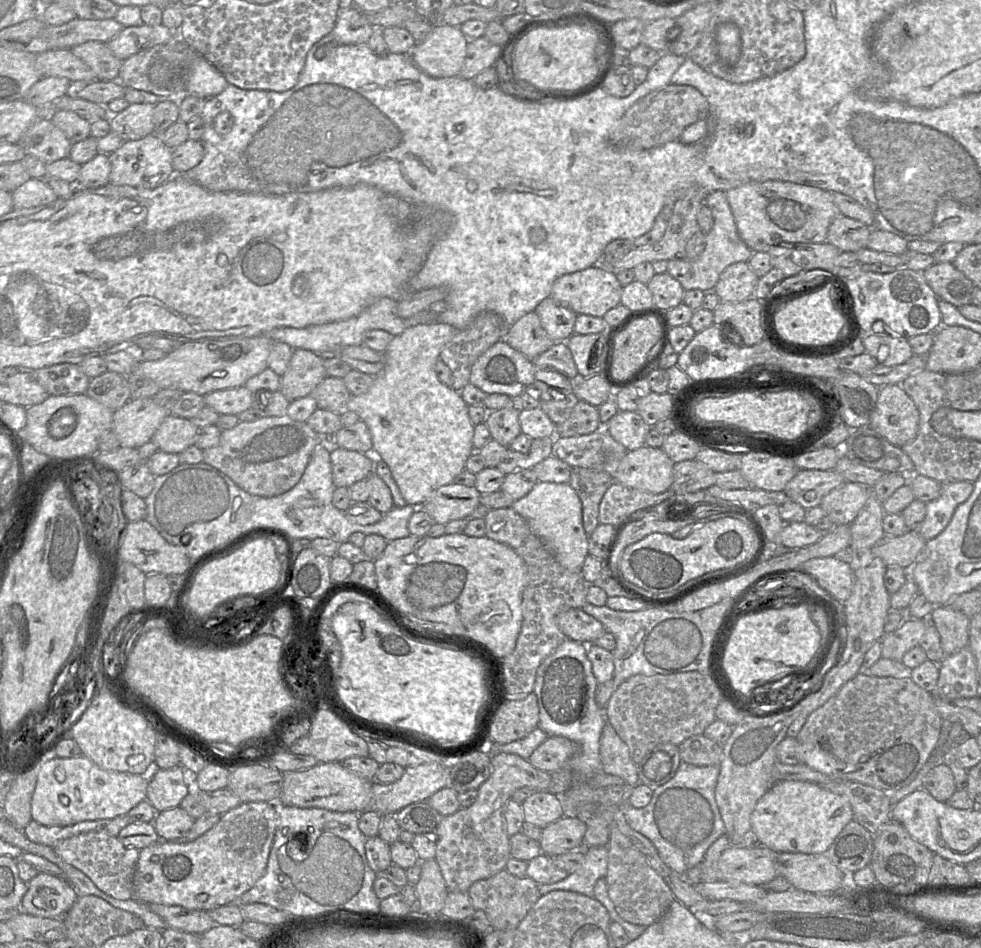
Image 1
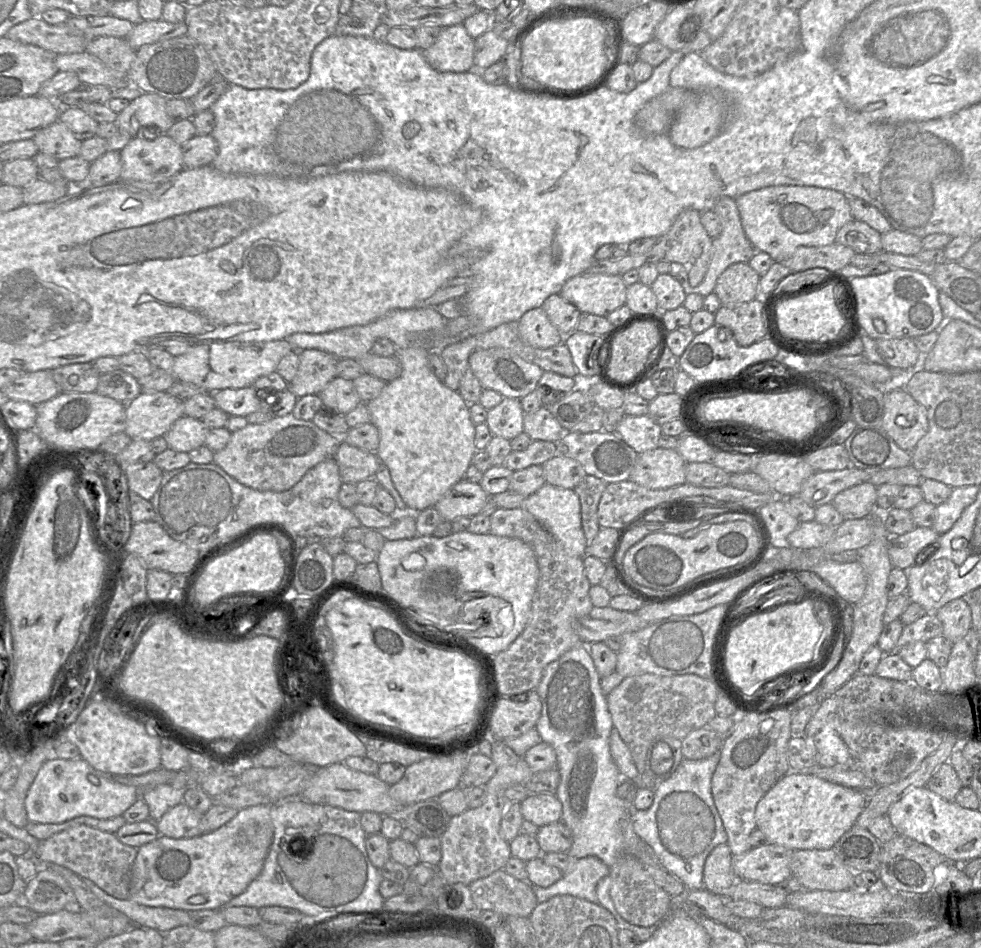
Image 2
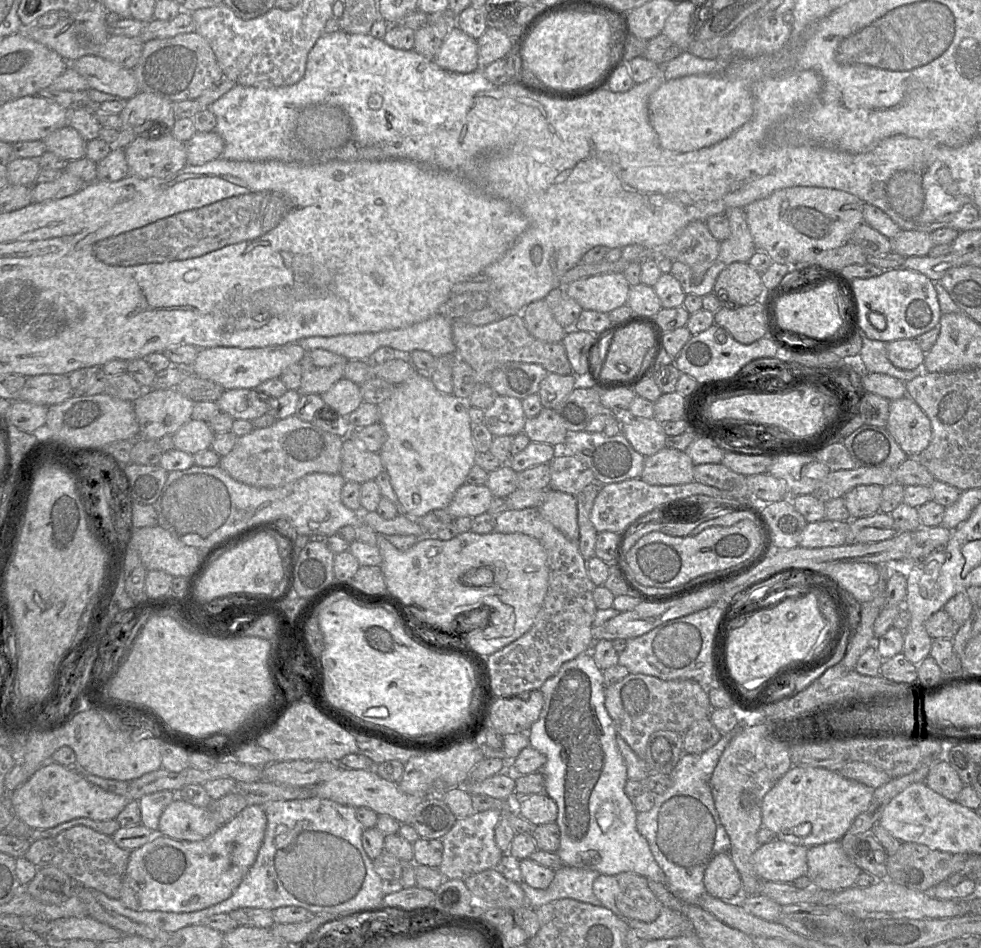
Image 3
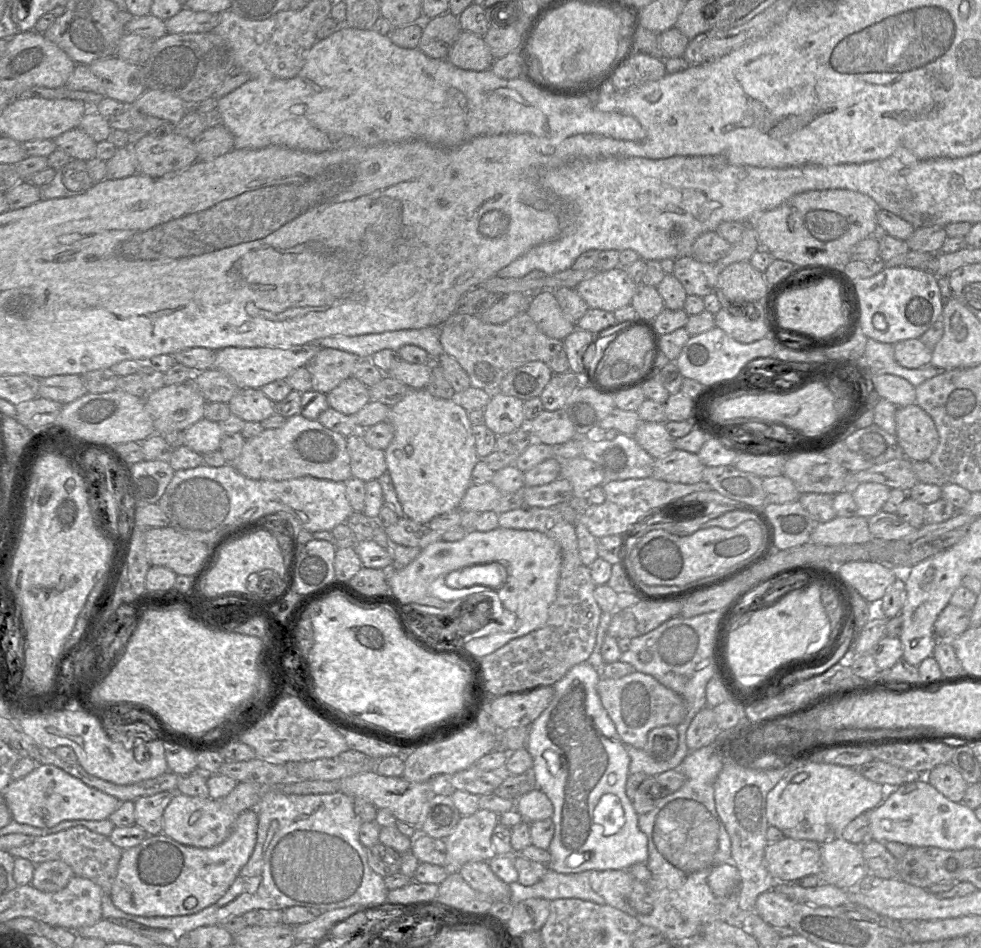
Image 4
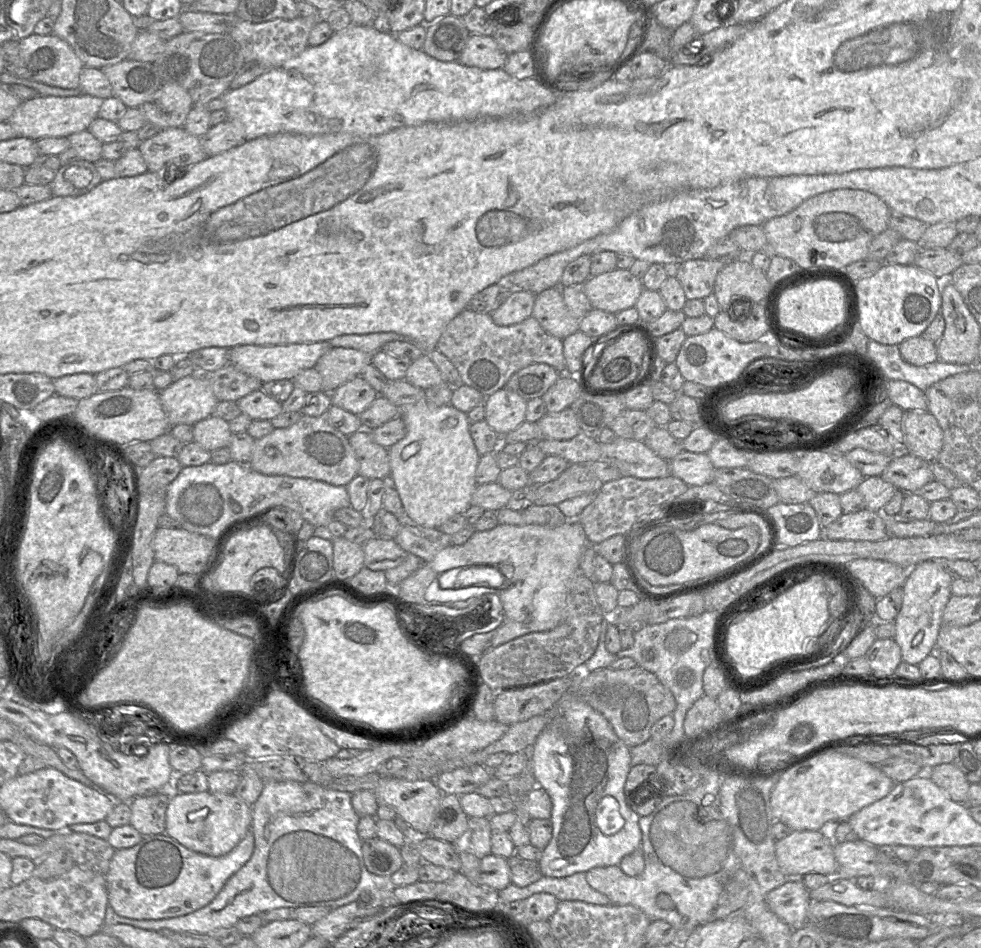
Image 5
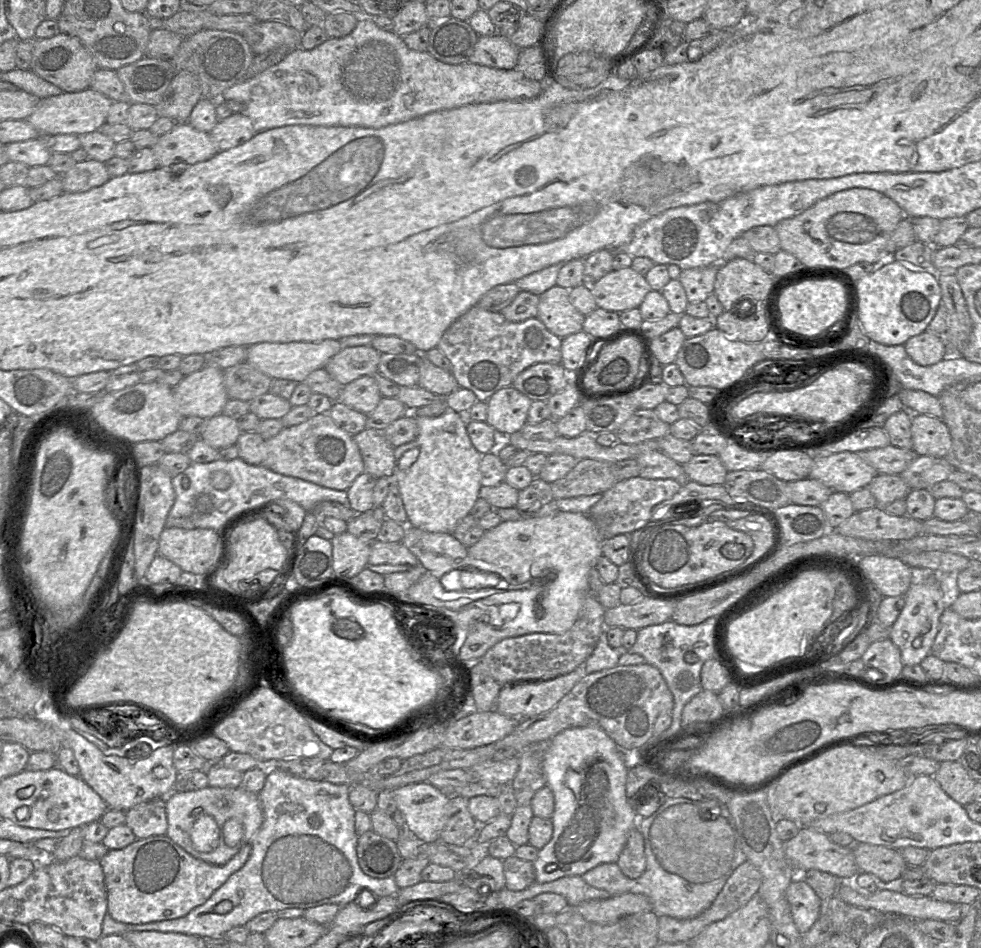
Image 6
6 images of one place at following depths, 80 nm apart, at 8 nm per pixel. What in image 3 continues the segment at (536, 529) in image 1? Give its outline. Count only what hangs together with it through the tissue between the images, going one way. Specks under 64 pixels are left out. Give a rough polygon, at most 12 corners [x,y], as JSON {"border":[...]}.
{"border":[[548,488],[538,509],[579,540],[576,496]]}

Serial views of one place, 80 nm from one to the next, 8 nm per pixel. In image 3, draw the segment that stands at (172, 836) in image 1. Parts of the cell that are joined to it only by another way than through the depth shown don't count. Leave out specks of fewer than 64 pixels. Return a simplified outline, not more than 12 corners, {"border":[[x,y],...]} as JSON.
{"border":[[177,797],[163,811],[159,830],[177,840],[215,833],[207,808]]}

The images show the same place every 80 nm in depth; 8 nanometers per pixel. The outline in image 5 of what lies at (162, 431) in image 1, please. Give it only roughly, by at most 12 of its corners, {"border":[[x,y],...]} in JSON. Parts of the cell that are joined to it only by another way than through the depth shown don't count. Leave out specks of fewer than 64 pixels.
{"border":[[213,415],[193,425],[208,451],[228,447],[229,422]]}

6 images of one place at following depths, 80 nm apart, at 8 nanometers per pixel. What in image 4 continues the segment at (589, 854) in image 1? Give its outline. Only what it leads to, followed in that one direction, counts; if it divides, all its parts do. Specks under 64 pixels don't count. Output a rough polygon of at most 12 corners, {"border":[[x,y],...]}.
{"border":[[548,869],[531,886],[509,884],[511,902],[576,898],[604,905],[591,871]]}

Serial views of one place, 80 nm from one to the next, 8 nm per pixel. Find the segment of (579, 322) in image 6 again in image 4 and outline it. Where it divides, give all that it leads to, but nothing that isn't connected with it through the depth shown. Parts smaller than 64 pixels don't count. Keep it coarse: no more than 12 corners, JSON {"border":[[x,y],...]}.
{"border":[[552,290],[531,296],[526,313],[548,337],[576,329]]}

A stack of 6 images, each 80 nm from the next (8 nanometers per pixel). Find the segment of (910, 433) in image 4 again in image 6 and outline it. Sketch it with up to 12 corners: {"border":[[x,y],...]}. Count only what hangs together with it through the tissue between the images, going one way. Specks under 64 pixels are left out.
{"border":[[912,414],[912,450],[944,458],[949,429],[936,417]]}

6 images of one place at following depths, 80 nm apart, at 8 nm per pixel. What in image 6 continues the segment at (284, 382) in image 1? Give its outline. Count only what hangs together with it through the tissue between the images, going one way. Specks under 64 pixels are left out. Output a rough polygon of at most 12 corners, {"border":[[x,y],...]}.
{"border":[[371,345],[343,347],[324,369],[342,386],[378,371]]}

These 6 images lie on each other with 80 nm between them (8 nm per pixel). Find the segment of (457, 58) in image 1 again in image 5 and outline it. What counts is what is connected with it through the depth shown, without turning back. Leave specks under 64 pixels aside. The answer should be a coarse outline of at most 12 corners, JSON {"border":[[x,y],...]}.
{"border":[[471,34],[458,62],[502,69],[507,57],[492,36]]}

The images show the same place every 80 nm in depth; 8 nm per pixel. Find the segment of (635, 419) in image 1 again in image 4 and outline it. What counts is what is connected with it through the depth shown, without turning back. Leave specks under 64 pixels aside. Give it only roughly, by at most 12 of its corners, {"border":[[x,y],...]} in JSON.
{"border":[[642,422],[633,438],[654,459],[675,449],[665,423]]}

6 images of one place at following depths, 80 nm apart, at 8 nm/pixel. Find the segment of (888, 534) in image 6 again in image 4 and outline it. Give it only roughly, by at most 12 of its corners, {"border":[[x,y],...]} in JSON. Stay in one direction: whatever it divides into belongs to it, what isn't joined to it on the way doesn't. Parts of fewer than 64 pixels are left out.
{"border":[[836,516],[816,524],[810,542],[862,544],[873,539],[868,520]]}

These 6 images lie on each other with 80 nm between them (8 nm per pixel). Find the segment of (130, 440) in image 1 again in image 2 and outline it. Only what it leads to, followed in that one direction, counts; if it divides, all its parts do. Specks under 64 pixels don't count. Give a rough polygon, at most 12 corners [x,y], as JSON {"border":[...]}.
{"border":[[142,391],[125,405],[132,440],[163,436],[184,415],[166,391]]}

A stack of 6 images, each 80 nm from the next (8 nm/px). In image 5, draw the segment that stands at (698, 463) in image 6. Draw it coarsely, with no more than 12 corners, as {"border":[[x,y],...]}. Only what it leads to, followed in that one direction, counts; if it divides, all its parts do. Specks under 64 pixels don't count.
{"border":[[683,450],[669,461],[669,474],[688,486],[713,480],[707,453]]}

